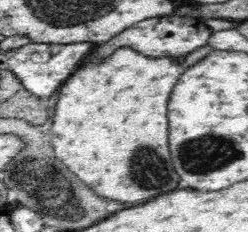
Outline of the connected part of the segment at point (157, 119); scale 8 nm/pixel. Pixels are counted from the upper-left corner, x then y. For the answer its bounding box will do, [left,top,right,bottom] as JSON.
[52,48,182,204]

